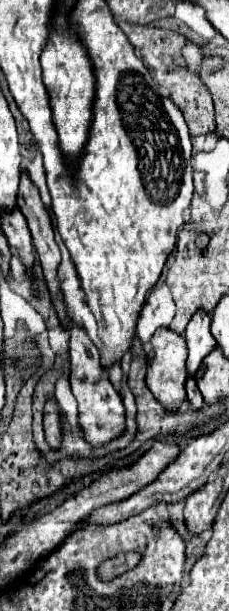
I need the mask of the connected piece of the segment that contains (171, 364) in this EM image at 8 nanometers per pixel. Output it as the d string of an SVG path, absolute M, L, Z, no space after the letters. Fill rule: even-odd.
M161 327L151 337L151 349L147 355L147 387L163 403L167 411L177 411L185 401L185 379L187 379L187 343L175 331Z

